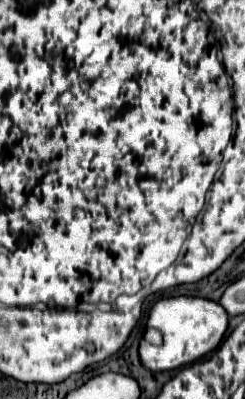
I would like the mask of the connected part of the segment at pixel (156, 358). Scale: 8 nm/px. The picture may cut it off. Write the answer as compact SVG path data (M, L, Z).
M187 295L163 297L151 307L147 319L147 327L157 329L163 337L163 343L153 345L143 339L139 343L139 359L149 371L171 371L189 365L201 359L203 355L211 353L221 343L221 335L227 329L227 319L229 315L223 307L219 307L217 301Z

